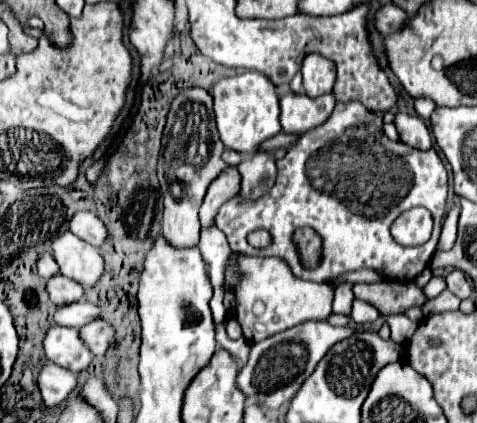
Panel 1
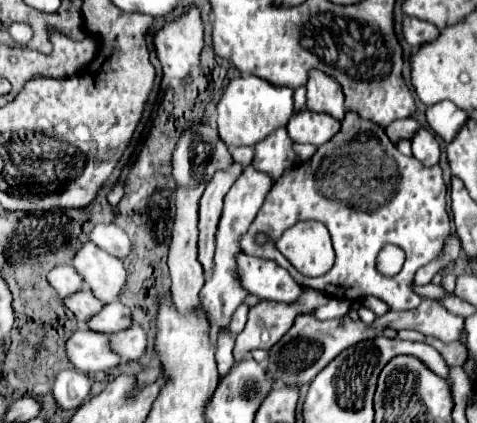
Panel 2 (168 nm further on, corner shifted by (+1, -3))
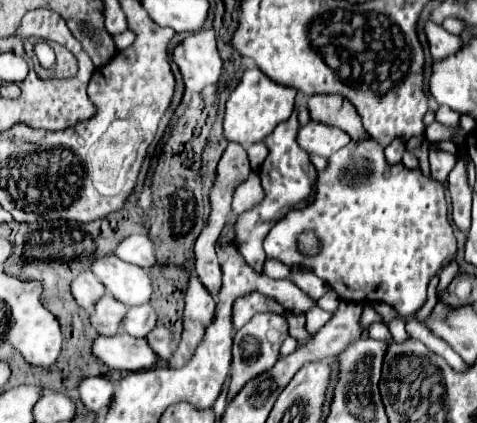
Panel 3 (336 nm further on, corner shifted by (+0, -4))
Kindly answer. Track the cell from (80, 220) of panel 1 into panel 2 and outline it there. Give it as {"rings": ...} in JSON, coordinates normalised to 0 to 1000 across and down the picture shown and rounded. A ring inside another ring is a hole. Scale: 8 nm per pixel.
{"rings":[[[203,530],[191,544],[187,563],[212,591],[220,591],[233,605],[245,605],[245,610],[266,610],[279,596],[275,563],[245,530]]]}

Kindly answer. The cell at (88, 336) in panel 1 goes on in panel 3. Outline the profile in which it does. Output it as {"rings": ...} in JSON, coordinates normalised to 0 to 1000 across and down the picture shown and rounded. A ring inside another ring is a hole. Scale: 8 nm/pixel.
{"rings":[[[331,768],[323,773],[310,792],[306,792],[306,806],[314,816],[314,825],[331,842],[327,870],[348,865],[348,849],[356,844],[356,801],[361,792],[352,787],[352,778],[344,768]]]}

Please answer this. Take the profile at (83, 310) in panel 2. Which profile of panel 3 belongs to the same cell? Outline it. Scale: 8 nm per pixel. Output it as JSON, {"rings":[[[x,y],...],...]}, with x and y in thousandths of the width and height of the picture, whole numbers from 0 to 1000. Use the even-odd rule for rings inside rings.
{"rings":[[[222,693],[197,721],[189,764],[210,792],[243,792],[243,787],[252,787],[252,759],[256,759],[260,740],[264,740],[264,721],[247,716],[235,697]]]}

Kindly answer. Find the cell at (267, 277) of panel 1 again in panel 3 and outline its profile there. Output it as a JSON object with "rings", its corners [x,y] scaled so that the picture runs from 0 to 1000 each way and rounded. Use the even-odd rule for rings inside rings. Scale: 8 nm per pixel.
{"rings":[[[545,740],[532,745],[507,778],[495,783],[491,792],[491,816],[486,816],[486,896],[482,896],[482,924],[478,934],[491,939],[499,920],[507,920],[512,901],[524,901],[541,882],[566,872],[583,853],[583,825],[604,797],[604,768],[600,754],[583,740]]]}

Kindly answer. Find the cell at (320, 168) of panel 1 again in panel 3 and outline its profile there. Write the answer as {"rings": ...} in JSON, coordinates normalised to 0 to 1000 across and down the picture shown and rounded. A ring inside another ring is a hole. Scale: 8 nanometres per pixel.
{"rings":[[[780,324],[763,333],[734,333],[721,352],[688,371],[683,400],[667,404],[658,466],[633,494],[604,499],[558,556],[558,603],[587,612],[600,626],[629,626],[667,650],[717,712],[738,716],[809,716],[843,749],[872,745],[893,716],[897,660],[914,650],[931,617],[956,603],[956,560],[939,527],[939,482],[931,470],[931,437],[897,423],[881,400],[855,400],[847,385],[818,390],[797,362],[780,376],[780,352],[805,352]],[[658,541],[675,570],[667,608],[646,612],[625,598],[625,551]]]}

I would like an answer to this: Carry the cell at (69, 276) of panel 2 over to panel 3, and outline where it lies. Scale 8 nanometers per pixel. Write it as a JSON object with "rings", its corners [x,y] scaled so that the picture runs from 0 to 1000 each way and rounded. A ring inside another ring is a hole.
{"rings":[[[172,641],[155,664],[151,664],[151,702],[168,726],[180,735],[193,735],[193,721],[205,712],[210,697],[218,697],[222,683],[218,674],[193,650],[193,641]]]}

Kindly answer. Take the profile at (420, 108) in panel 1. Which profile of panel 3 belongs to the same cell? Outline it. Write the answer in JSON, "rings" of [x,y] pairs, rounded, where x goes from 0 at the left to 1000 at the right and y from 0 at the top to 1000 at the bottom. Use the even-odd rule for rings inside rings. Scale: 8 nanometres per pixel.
{"rings":[[[918,253],[914,286],[935,296],[935,300],[943,300],[943,305],[964,305],[964,267],[956,267],[943,253]]]}

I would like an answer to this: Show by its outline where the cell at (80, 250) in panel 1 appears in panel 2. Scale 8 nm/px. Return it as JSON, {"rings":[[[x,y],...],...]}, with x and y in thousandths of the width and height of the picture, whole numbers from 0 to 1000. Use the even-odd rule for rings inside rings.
{"rings":[[[178,572],[161,591],[153,629],[195,686],[199,704],[208,704],[216,719],[249,704],[266,662],[266,634],[258,615],[216,596],[195,572]]]}

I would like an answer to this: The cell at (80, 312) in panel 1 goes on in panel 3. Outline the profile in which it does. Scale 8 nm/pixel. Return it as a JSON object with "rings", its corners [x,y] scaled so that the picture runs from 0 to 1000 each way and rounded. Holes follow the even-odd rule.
{"rings":[[[314,721],[273,726],[256,754],[256,783],[277,797],[306,797],[314,778],[327,768],[327,740]]]}

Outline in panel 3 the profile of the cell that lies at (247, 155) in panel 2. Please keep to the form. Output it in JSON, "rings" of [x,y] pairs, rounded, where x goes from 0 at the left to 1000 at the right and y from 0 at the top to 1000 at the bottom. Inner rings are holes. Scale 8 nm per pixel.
{"rings":[[[537,338],[537,343],[524,343],[516,352],[516,362],[520,362],[520,376],[524,376],[528,404],[541,404],[545,390],[549,390],[549,381],[553,381],[553,371],[558,371],[558,362],[562,362],[562,352],[558,352],[553,338]]]}

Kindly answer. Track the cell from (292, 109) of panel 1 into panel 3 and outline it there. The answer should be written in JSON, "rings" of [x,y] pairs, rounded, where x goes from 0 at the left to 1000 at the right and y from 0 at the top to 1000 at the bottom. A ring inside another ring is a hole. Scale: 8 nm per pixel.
{"rings":[[[650,286],[646,296],[625,305],[625,343],[658,366],[692,371],[700,357],[721,348],[734,333],[730,314],[704,305],[696,296],[679,296],[667,286]]]}

